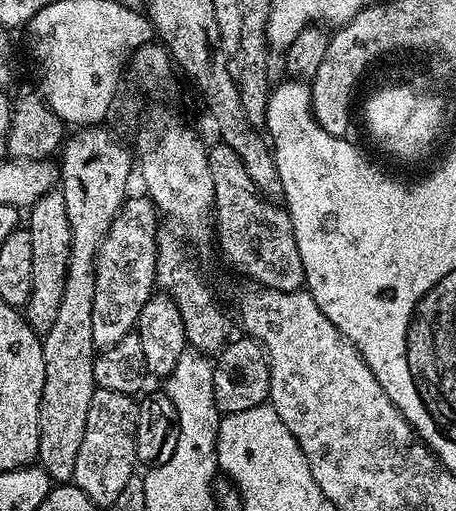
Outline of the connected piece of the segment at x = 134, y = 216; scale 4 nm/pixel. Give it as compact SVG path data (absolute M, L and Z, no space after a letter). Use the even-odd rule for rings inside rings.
M139 194L127 197L117 218L110 223L94 263L96 289L92 300L92 338L97 349L108 349L120 342L120 339L131 335L137 325L140 310L153 295L159 246L156 238L158 220L160 218L153 201Z

